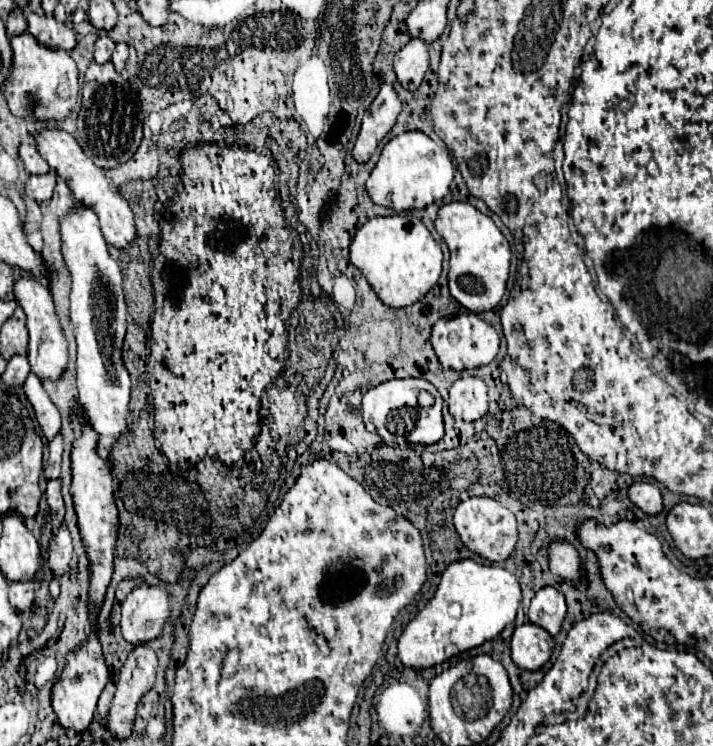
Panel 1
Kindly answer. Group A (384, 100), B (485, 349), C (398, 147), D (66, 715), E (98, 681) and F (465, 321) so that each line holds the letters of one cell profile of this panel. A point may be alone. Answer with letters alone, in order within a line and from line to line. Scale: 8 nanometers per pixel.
A
B F
C
D E

